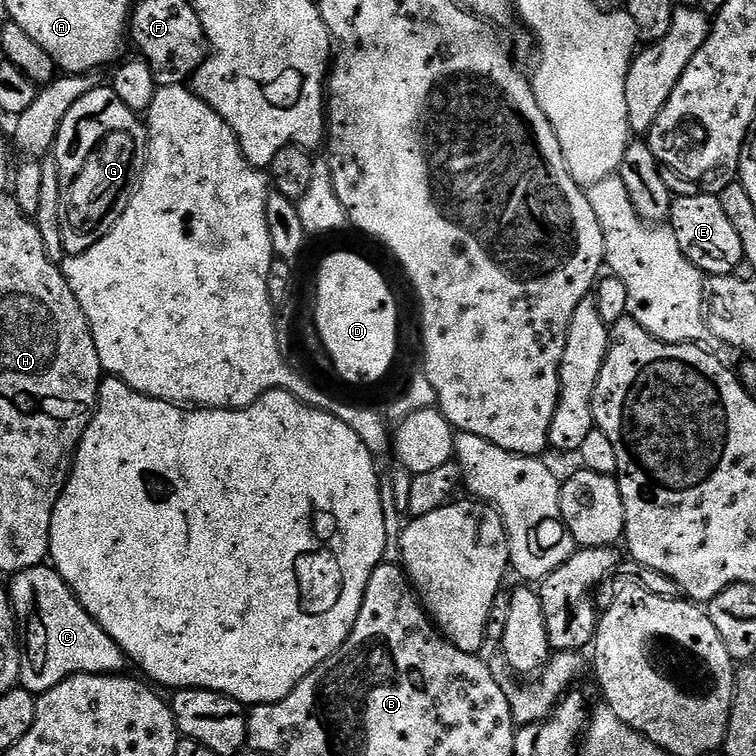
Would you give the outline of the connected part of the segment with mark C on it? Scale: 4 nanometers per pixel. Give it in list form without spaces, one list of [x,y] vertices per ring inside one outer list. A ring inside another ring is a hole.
[[[51,566],[22,570],[11,577],[12,609],[22,625],[19,687],[37,694],[58,686],[74,674],[116,674],[126,664],[124,651],[94,622],[70,586]]]

